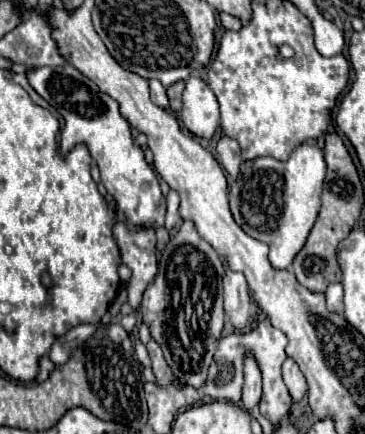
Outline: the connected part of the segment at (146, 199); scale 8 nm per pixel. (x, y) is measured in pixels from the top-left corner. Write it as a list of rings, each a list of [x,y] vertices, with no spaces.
[[[38,67],[28,73],[28,81],[34,91],[44,97],[66,121],[60,137],[62,153],[68,153],[76,143],[86,143],[92,159],[98,163],[102,185],[108,193],[112,193],[118,209],[126,215],[126,221],[134,227],[154,227],[160,229],[164,225],[166,215],[166,199],[162,197],[158,175],[144,161],[144,153],[134,145],[130,125],[120,115],[118,103],[104,95],[88,77],[84,77],[76,67]]]

